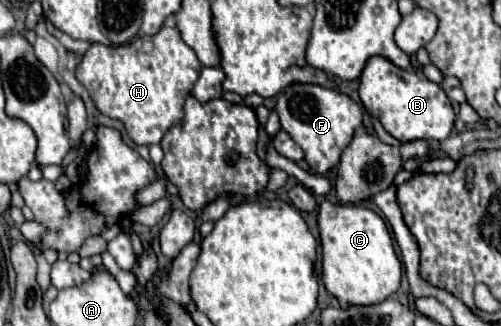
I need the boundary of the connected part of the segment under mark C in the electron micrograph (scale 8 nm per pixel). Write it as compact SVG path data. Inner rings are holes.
M323 200L319 206L319 234L323 246L323 284L339 302L369 306L397 292L401 284L401 262L379 214L363 206L343 206Z

